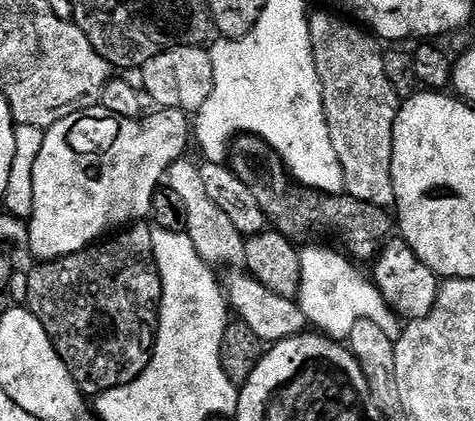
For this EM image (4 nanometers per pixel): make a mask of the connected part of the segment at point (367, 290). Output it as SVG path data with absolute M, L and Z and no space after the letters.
M301 258L302 281L298 302L309 324L329 339L344 341L358 321L366 321L378 325L386 337L394 341L399 339L402 323L396 312L388 306L375 282L367 274L360 275L361 268L355 262L344 259Z

